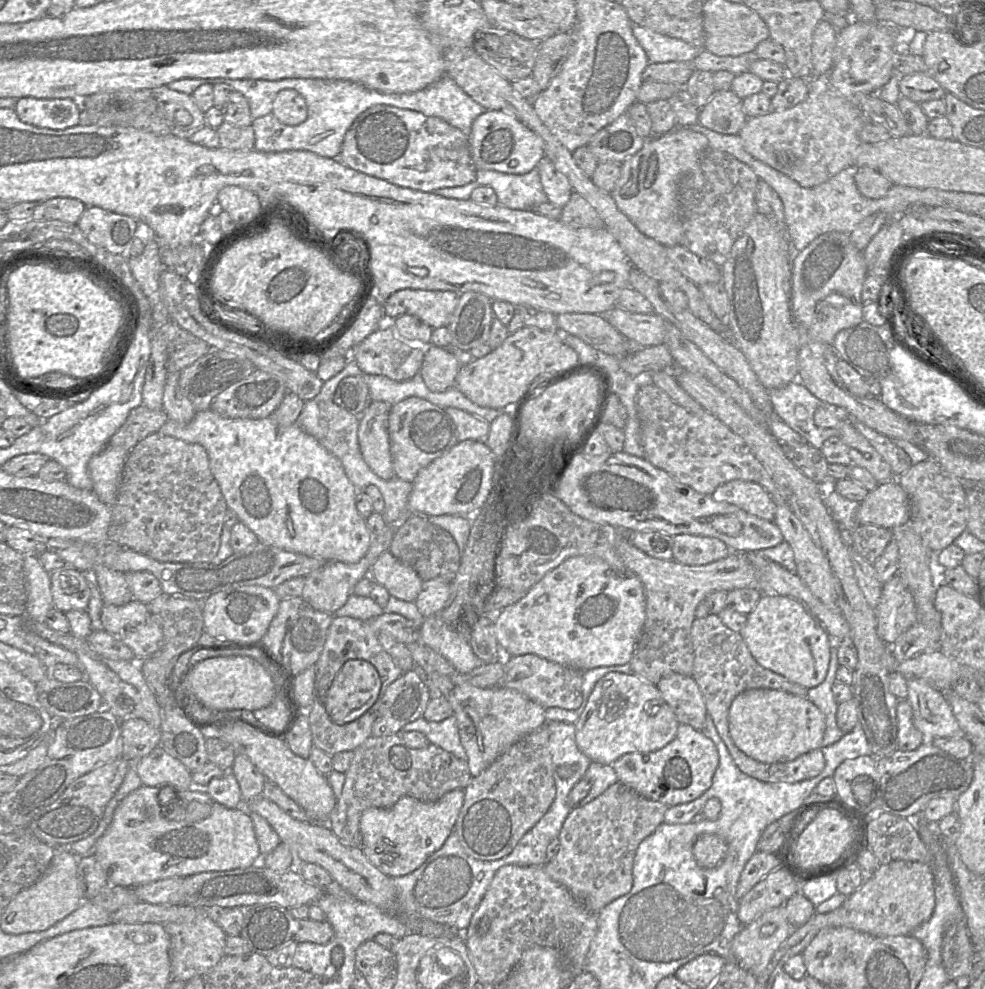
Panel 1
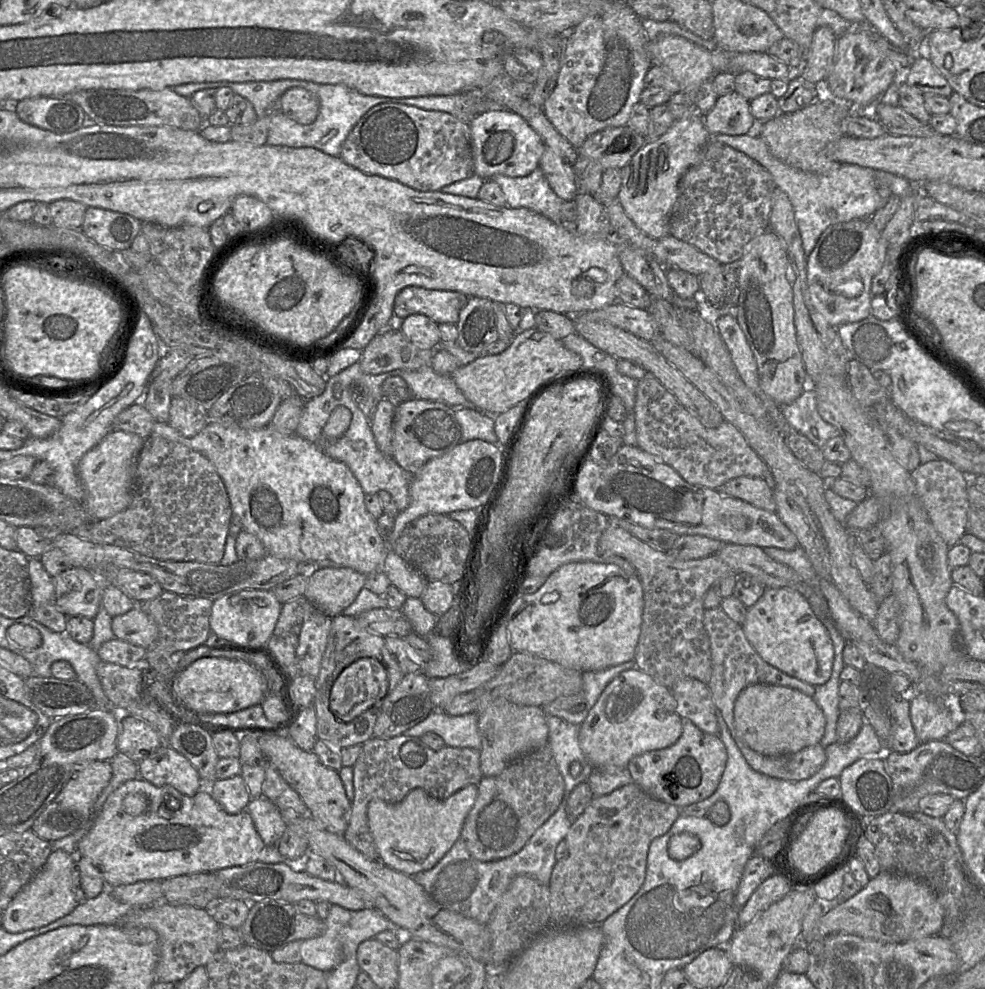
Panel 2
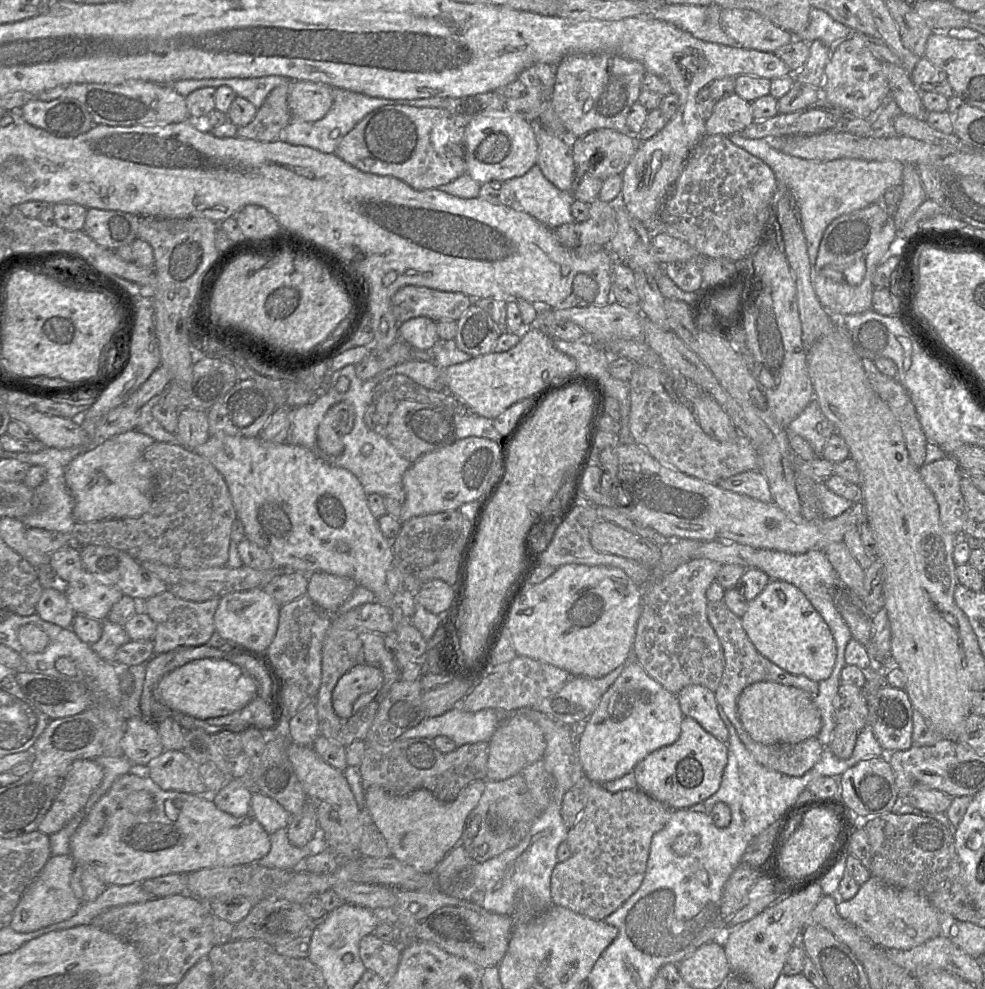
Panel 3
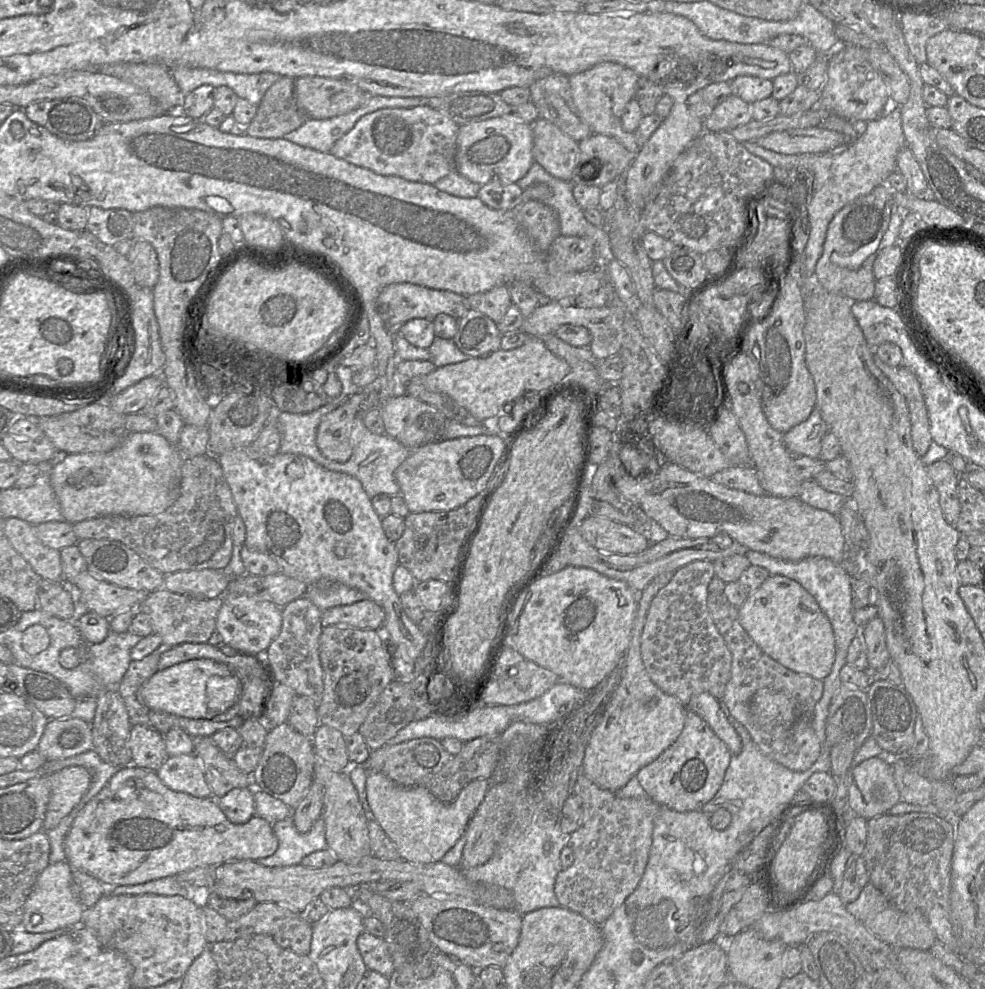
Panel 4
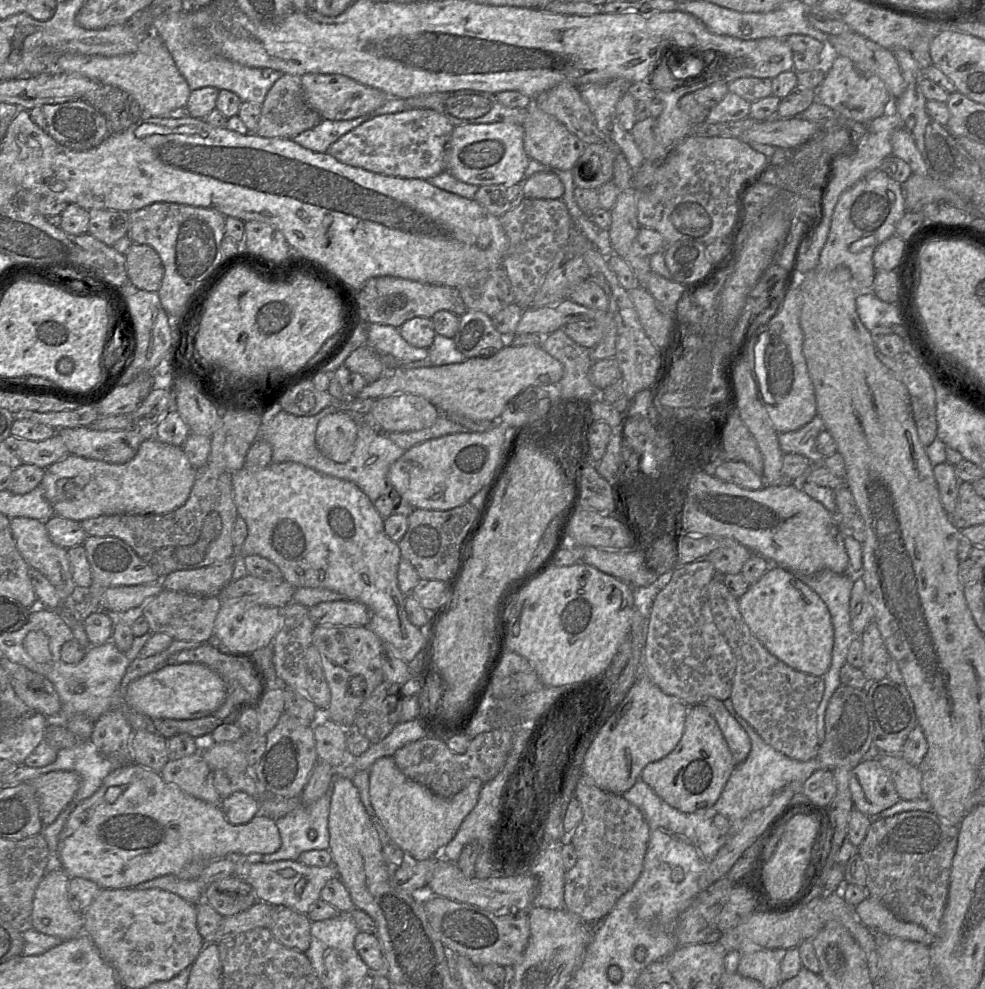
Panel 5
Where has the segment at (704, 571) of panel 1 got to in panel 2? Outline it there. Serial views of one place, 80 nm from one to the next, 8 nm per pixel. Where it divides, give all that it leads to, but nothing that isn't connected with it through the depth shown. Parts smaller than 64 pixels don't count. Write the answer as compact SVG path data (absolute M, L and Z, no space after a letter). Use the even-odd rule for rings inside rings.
M618 526L606 528L599 539L599 549L629 561L641 581L644 604L633 657L636 667L669 689L681 678L694 678L708 684L712 662L710 640L703 625L703 600L717 579L735 573L732 568L715 554L701 559L678 560Z

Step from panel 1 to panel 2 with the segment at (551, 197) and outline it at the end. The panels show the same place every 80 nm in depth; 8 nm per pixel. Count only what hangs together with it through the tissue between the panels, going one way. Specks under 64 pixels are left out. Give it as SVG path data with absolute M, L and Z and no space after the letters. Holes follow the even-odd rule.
M545 147L539 168L555 194L563 201L574 200L578 194L573 165L565 161L551 148Z

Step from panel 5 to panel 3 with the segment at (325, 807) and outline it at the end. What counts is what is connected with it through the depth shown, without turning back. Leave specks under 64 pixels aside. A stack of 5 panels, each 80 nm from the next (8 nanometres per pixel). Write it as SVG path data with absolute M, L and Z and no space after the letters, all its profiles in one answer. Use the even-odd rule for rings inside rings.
M281 828L270 834L270 842L269 853L256 862L267 868L299 869L308 856L322 850L329 850L320 828L303 847L293 846L289 842L286 828Z

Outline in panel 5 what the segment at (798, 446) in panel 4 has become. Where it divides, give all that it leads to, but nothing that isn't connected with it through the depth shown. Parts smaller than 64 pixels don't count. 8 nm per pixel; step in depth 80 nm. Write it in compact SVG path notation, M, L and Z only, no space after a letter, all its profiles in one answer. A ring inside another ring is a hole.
M816 416L806 425L792 432L778 433L778 441L783 453L800 454L814 465L823 465L824 456L818 452L816 439L825 430L822 418Z

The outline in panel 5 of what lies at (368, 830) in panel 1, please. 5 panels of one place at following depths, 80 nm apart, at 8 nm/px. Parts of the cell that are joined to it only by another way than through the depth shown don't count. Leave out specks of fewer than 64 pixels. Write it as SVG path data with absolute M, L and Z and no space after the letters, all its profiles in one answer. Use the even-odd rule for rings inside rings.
M393 757L379 758L369 769L369 795L372 807L390 838L414 860L438 856L455 837L462 822L478 803L484 783L471 779L451 798L441 798L427 787L407 778Z

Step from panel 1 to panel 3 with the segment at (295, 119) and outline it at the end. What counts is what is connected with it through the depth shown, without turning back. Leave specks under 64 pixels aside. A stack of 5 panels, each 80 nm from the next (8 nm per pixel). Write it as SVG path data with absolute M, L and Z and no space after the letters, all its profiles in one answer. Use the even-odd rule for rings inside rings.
M293 81L288 95L292 117L305 122L320 120L333 104L333 91L324 83Z

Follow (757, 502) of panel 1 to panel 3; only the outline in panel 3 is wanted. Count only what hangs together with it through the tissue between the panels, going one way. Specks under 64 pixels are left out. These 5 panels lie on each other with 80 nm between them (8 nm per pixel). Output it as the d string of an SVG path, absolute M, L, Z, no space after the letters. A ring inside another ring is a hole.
M760 470L746 471L718 481L718 486L764 503L773 502L767 478Z

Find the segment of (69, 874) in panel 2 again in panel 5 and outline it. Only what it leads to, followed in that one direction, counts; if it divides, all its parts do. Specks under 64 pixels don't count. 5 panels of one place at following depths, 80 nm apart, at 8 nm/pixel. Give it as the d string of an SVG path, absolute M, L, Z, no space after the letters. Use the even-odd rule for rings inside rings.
M61 868L46 873L33 897L32 928L37 932L69 940L84 931L84 917L75 912L68 898L70 877Z

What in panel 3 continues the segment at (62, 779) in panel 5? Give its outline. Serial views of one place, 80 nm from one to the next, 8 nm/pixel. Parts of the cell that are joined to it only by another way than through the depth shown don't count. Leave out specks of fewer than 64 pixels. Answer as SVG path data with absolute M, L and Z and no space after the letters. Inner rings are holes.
M95 760L74 761L37 831L50 836L64 828L86 805L90 795L98 788L103 777L103 768Z

